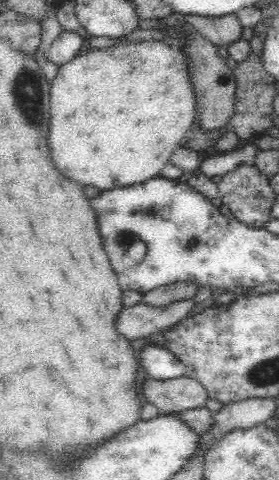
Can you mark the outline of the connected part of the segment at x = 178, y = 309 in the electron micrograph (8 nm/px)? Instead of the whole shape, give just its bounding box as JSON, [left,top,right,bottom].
[115,298,196,341]

